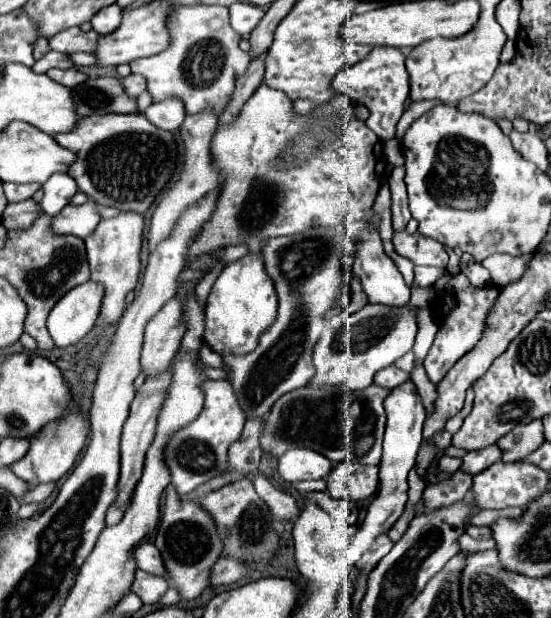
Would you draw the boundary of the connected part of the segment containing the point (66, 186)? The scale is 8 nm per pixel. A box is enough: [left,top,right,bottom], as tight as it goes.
[41,173,77,215]

